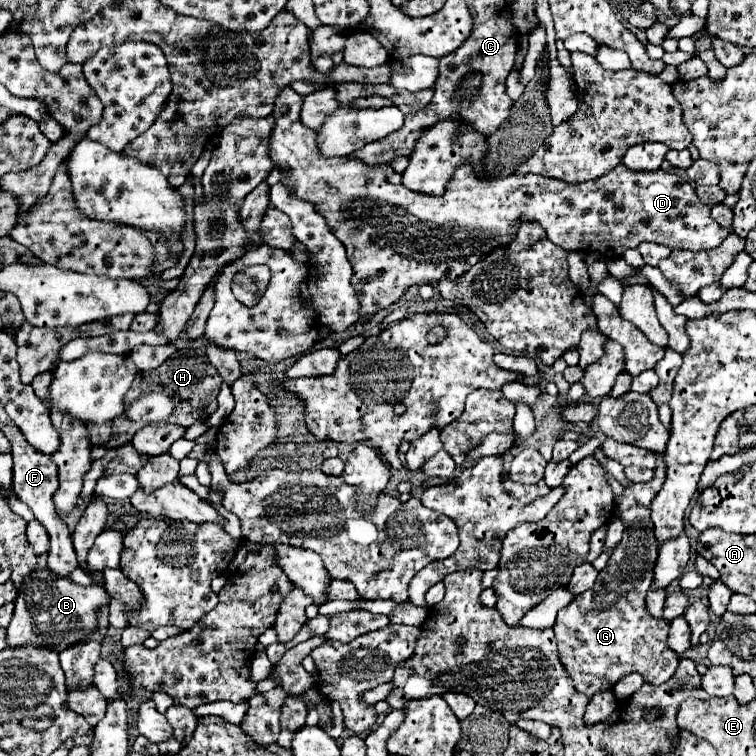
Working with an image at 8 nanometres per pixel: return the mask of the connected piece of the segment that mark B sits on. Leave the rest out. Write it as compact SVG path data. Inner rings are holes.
M42 566L26 576L14 604L14 616L6 628L8 646L18 648L32 644L62 652L78 642L86 642L86 638L98 630L98 610L110 604L110 594L102 586L80 586L68 578L50 576L48 568Z

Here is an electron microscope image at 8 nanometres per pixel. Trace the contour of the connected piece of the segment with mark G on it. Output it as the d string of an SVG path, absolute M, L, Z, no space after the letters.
M656 454L658 466L654 470L654 478L650 482L633 484L632 488L626 488L620 498L614 498L616 502L616 516L622 518L624 522L624 536L620 544L616 546L614 554L610 556L606 568L598 574L594 586L582 594L578 594L572 604L562 608L558 612L556 624L554 624L554 634L558 640L558 656L568 672L568 676L574 682L574 688L588 698L592 698L598 690L610 690L622 676L630 672L638 672L644 676L646 682L650 684L664 684L676 670L678 666L678 654L670 650L666 638L668 638L668 624L662 620L656 620L648 614L646 610L646 594L648 588L652 586L654 580L654 562L658 558L658 542L652 532L652 522L650 522L650 502L658 494L664 482L664 454Z

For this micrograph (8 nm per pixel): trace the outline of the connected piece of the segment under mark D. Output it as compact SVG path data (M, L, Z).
M284 88L274 102L272 116L276 118L272 140L270 140L270 156L284 172L282 184L296 192L300 198L312 202L318 212L326 218L334 236L346 246L348 260L352 262L354 276L352 286L358 292L362 316L376 314L380 308L396 302L402 292L414 284L428 284L432 280L440 280L442 276L456 278L474 266L484 254L492 252L498 246L508 246L514 238L514 230L522 220L536 220L548 234L548 240L564 250L580 250L590 252L596 250L606 258L620 258L626 248L636 248L640 242L656 242L680 250L710 250L716 248L730 230L722 230L718 222L710 216L710 206L702 204L696 196L690 182L682 182L676 174L664 172L662 168L654 172L634 172L624 164L606 172L602 178L568 184L558 182L556 178L546 178L538 174L514 174L504 180L488 182L480 180L472 166L466 162L456 168L452 180L446 184L442 196L434 198L430 194L418 194L408 190L402 184L402 174L398 174L390 164L370 166L358 158L322 158L318 150L318 132L306 130L300 120L302 96Z

